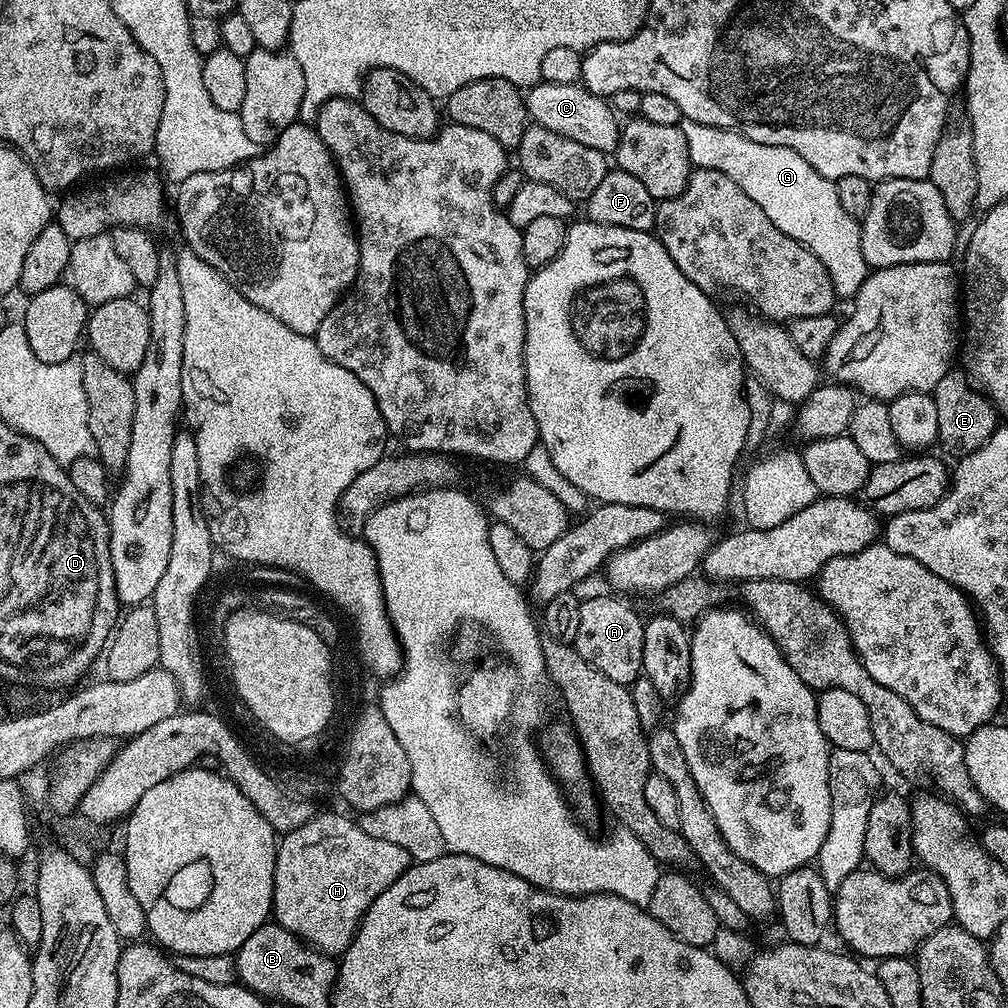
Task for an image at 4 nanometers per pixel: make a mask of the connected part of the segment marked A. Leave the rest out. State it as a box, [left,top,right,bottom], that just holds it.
[574,596,644,686]

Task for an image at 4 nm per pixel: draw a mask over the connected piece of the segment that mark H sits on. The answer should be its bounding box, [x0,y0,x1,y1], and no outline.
[272,812,410,957]

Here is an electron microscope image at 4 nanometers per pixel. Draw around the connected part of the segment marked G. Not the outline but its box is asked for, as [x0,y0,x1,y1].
[678,119,870,297]

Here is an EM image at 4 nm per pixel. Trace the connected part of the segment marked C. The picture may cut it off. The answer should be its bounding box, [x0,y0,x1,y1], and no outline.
[526,83,621,154]

